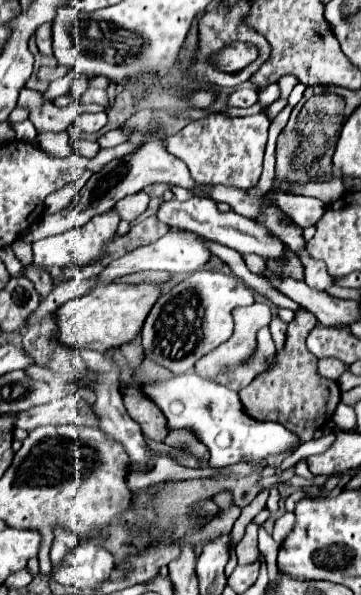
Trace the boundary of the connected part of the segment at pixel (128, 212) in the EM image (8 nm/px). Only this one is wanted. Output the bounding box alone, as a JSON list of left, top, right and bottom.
[114,190,150,222]

